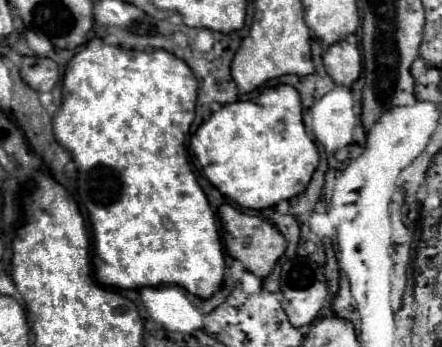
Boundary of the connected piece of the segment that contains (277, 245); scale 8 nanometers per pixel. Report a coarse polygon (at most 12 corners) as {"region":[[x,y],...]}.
{"region":[[220,206],[228,254],[266,278],[286,250],[272,224]]}

